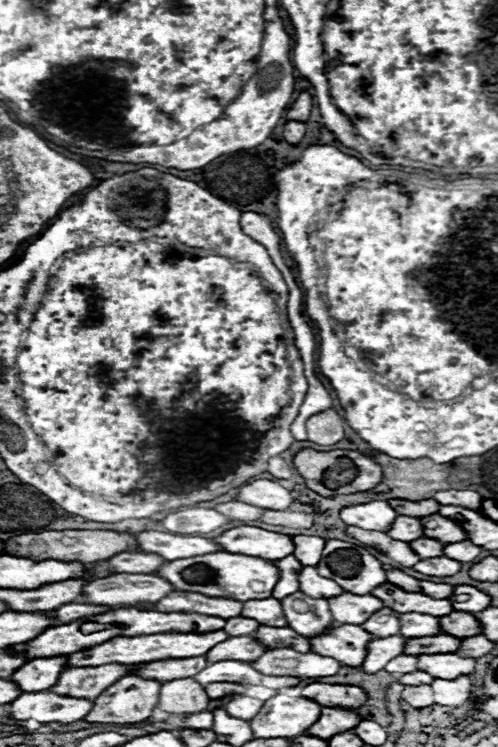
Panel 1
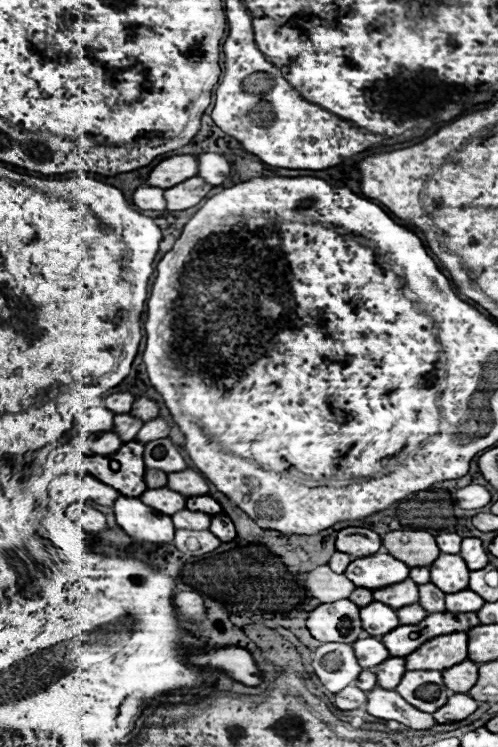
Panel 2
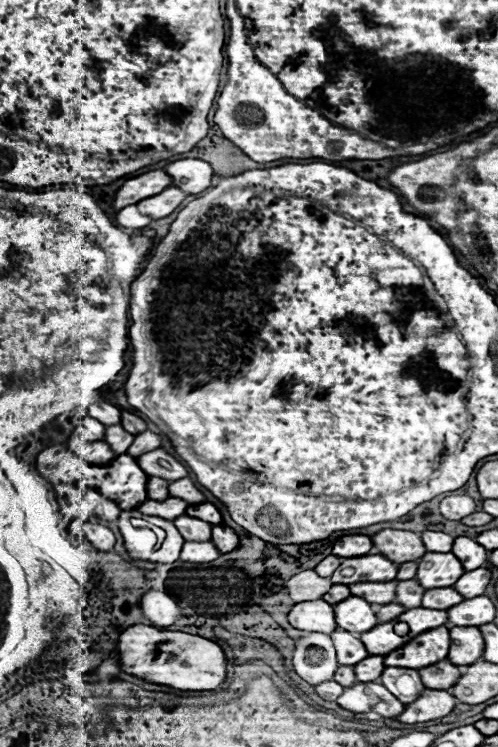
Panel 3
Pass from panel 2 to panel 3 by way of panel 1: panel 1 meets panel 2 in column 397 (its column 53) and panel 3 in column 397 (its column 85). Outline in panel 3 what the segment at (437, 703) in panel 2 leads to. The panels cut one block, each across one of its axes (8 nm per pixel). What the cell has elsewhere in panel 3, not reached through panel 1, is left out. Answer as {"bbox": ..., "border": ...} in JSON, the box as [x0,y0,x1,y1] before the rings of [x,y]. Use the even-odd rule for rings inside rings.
{"bbox":[376,668,426,704],"border":[[[386,668],[376,682],[388,688],[404,704],[412,704],[412,700],[426,690],[420,672],[412,668]]]}

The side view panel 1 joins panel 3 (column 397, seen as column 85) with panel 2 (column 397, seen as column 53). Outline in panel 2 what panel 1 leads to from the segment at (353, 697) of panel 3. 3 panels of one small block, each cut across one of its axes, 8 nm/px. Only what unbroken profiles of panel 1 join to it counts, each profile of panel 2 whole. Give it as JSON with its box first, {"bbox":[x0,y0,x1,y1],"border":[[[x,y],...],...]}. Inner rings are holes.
{"bbox":[366,686,436,730],"border":[[[376,686],[372,692],[368,692],[366,712],[382,718],[382,720],[396,720],[412,730],[428,730],[436,726],[436,720],[428,712],[420,712],[418,708],[412,708],[404,698],[398,696],[394,690],[384,690]]]}

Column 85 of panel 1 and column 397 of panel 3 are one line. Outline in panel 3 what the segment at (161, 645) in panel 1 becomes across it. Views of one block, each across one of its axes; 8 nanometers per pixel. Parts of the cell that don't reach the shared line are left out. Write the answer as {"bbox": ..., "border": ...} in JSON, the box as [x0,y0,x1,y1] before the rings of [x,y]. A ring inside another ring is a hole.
{"bbox":[384,628,450,670],"border":[[[434,628],[432,632],[424,632],[414,640],[410,640],[404,648],[398,648],[396,652],[386,654],[384,662],[386,666],[420,670],[440,660],[446,660],[448,646],[450,646],[448,628]]]}

